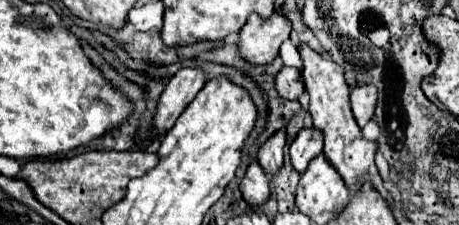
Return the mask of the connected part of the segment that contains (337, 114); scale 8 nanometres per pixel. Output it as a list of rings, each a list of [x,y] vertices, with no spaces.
[[[302,43],[298,47],[300,51],[300,57],[304,61],[304,69],[302,69],[302,75],[304,75],[304,83],[306,83],[306,91],[310,95],[310,107],[308,111],[312,113],[312,119],[314,119],[314,127],[318,127],[322,133],[324,133],[324,153],[328,157],[328,161],[336,167],[336,171],[342,175],[342,179],[346,181],[348,189],[356,191],[362,183],[372,183],[380,193],[382,197],[390,203],[392,207],[392,197],[390,193],[382,187],[382,179],[378,175],[378,169],[374,165],[374,151],[376,151],[376,145],[366,141],[362,137],[362,131],[358,127],[358,123],[354,121],[354,115],[352,115],[352,109],[350,109],[350,87],[346,83],[346,77],[344,77],[344,71],[342,71],[342,65],[330,61],[330,59],[324,59],[320,53],[316,53],[308,43]]]

